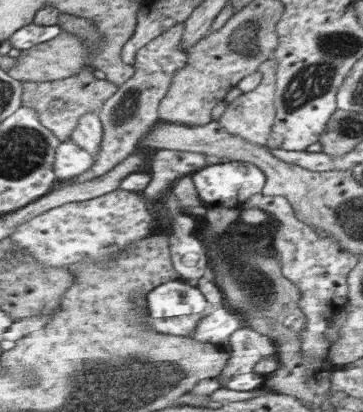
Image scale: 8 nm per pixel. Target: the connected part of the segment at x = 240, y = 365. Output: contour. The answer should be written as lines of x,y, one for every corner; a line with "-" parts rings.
248,326
232,332
228,342
230,342
230,352
228,352
230,358
228,358
226,368
218,376
220,386
236,374
240,376
240,374
252,372
252,368
262,358
274,358
276,354
276,344
268,336
256,330
250,330

